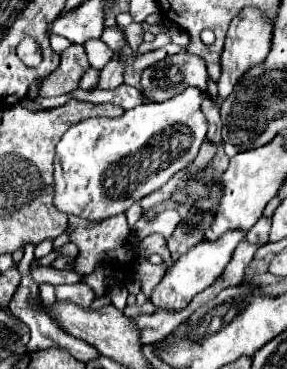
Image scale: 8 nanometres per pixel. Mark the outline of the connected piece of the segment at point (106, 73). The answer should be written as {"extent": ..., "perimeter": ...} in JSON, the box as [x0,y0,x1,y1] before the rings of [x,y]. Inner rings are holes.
{"extent":[96,59,124,89],"perimeter":[[[112,59],[102,71],[100,79],[96,83],[96,89],[116,89],[124,83],[124,61],[122,59]]]}

